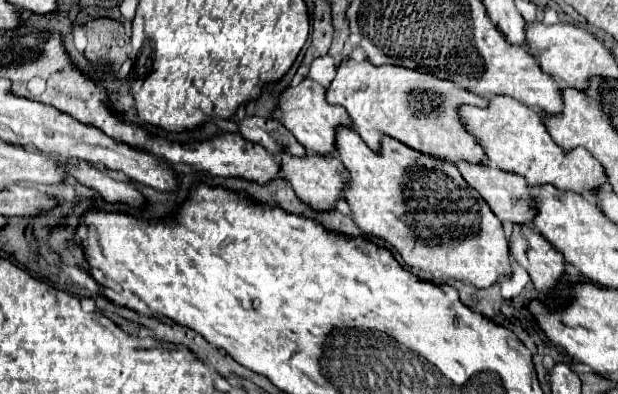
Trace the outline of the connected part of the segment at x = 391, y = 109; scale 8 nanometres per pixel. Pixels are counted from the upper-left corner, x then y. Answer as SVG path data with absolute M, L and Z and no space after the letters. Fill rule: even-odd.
M348 60L336 70L336 78L326 98L330 104L338 104L348 110L350 118L354 120L354 130L374 152L380 152L382 136L390 136L422 154L434 156L450 164L456 164L458 160L482 164L486 160L484 148L464 128L458 108L462 104L486 108L488 100L472 94L466 88L460 88L450 80L442 80L432 74L428 76L402 66L374 66L368 60ZM416 90L426 90L432 96L432 102L416 102Z

